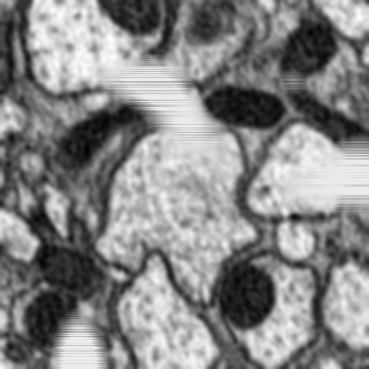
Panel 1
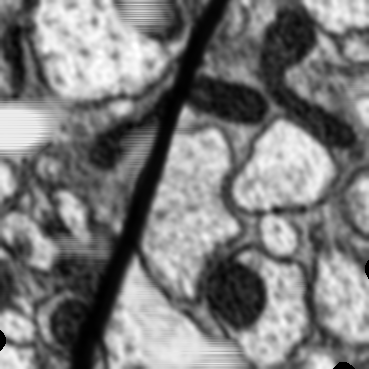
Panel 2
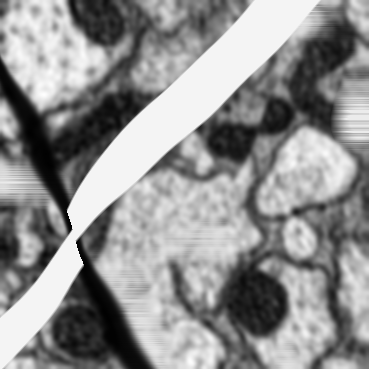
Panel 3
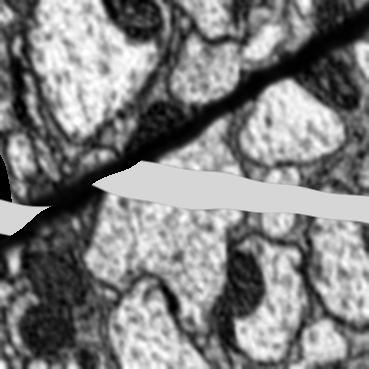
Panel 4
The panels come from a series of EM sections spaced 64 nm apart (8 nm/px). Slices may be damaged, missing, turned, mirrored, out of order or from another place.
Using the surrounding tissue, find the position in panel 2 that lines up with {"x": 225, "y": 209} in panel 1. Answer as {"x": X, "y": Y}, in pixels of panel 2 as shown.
{"x": 207, "y": 203}

